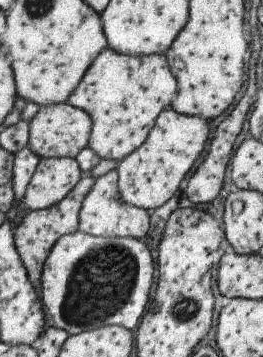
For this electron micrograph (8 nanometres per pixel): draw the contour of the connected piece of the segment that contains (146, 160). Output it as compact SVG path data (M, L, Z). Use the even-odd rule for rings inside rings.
M172 107L165 108L143 145L123 158L116 167L118 189L124 201L150 212L169 201L182 187L181 181L205 149L209 139L208 122L199 116L177 113Z

